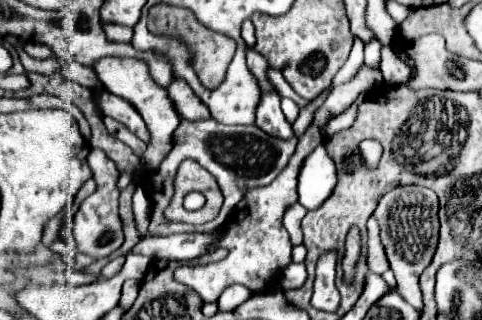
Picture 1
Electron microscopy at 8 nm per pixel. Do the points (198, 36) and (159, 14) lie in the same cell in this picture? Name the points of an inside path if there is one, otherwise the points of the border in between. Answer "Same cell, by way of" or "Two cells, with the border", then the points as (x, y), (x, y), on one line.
Same cell, by way of (192, 36), (179, 19)

